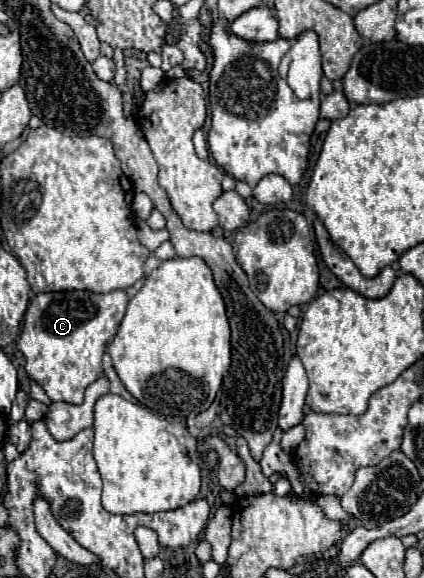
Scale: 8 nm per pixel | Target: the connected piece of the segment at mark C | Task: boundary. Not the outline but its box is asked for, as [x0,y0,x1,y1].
[17,290,129,404]

